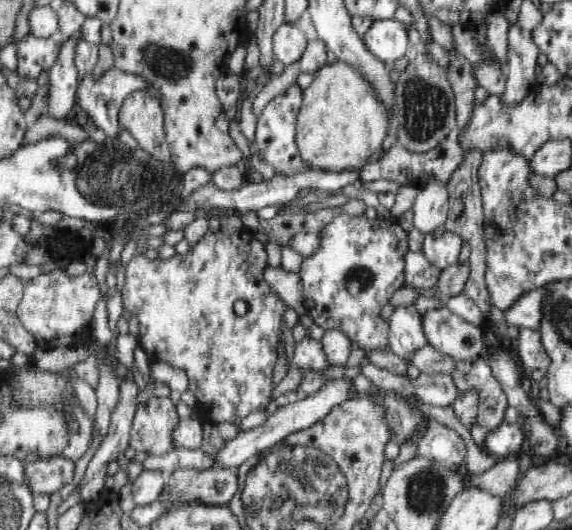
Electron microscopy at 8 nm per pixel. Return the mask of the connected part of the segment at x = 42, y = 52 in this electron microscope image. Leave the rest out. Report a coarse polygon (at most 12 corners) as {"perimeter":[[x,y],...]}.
{"perimeter":[[28,34],[18,42],[17,72],[36,79],[54,65],[56,37]]}

